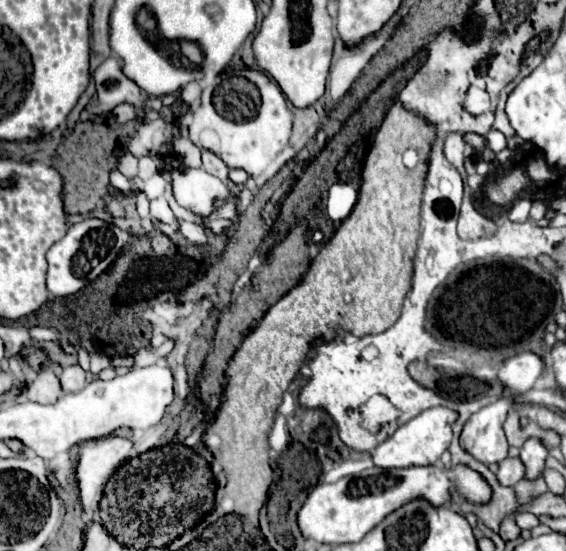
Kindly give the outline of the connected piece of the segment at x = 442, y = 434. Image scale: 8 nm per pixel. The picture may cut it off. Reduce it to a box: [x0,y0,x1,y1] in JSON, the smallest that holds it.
[372,408,456,468]

